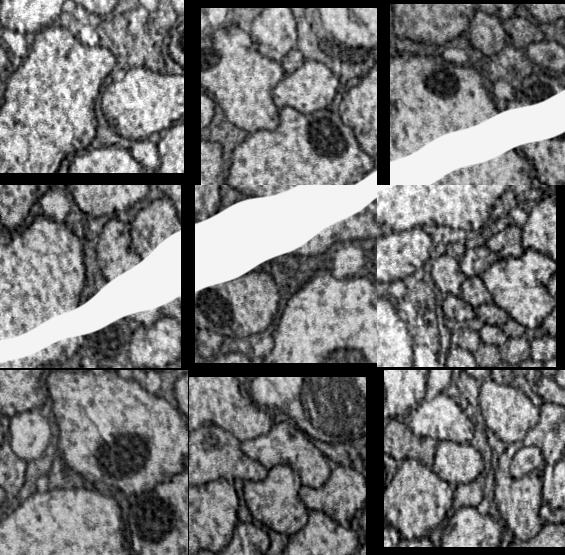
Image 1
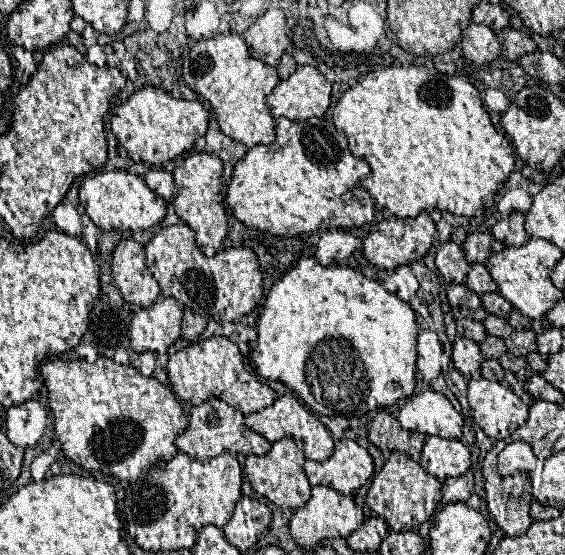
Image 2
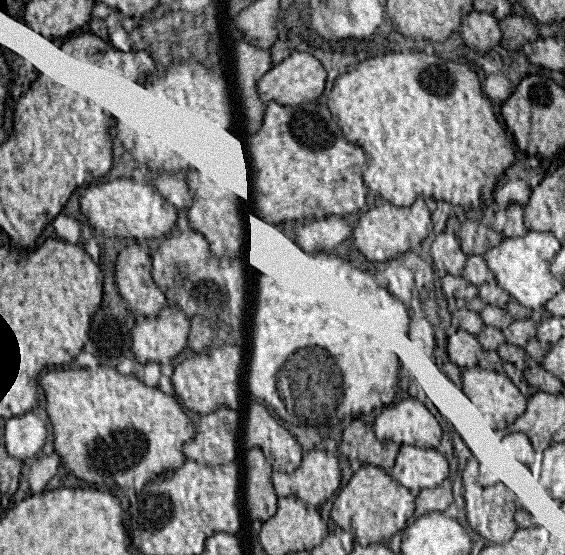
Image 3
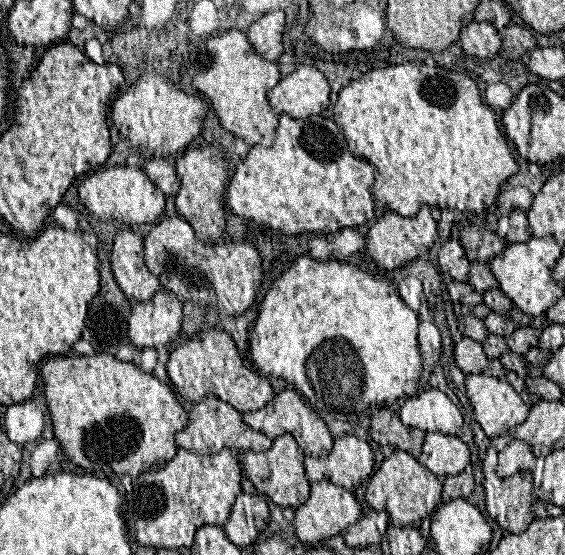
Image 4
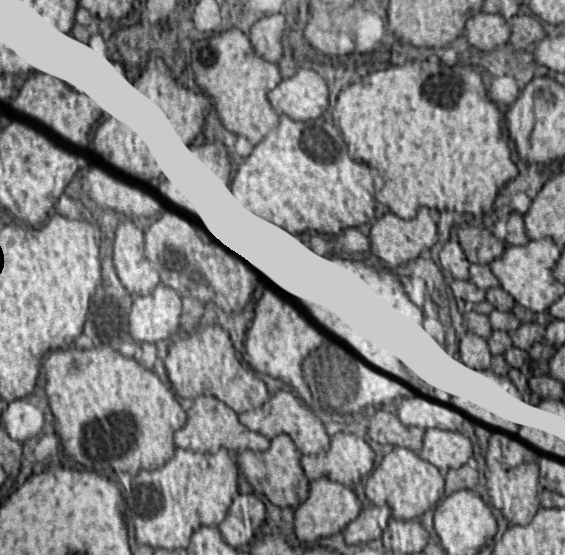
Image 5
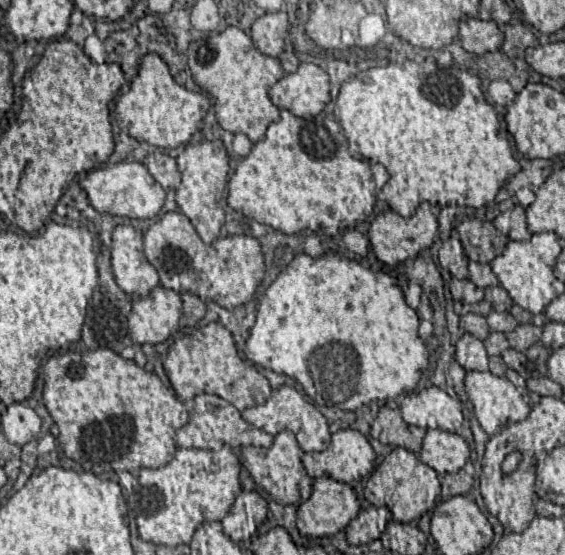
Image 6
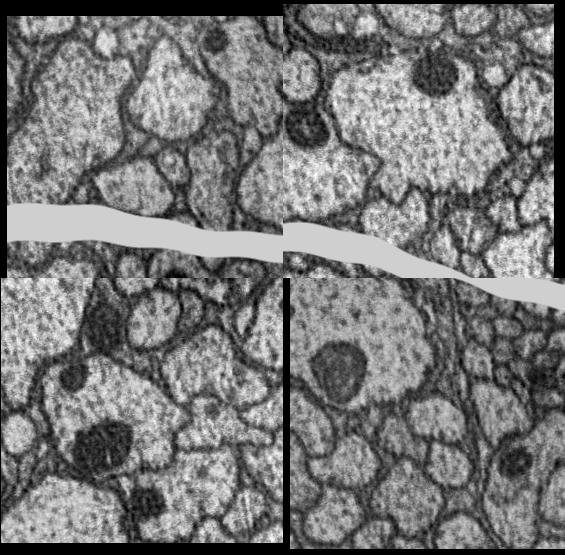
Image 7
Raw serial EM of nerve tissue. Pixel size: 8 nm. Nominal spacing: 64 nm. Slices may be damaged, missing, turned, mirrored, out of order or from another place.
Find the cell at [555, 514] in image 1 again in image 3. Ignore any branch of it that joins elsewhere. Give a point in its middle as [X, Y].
[526, 520]

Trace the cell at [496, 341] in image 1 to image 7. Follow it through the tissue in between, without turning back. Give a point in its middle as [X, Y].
[506, 327]

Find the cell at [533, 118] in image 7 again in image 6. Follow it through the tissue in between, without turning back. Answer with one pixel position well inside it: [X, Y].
[543, 121]

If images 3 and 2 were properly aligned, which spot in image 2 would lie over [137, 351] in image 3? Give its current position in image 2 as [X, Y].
[134, 339]

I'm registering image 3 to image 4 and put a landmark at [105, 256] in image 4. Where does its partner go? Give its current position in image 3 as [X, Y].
[108, 267]

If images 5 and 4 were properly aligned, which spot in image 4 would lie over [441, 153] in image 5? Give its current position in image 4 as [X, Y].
[442, 150]

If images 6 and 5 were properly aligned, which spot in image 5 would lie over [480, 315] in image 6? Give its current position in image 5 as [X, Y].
[483, 313]

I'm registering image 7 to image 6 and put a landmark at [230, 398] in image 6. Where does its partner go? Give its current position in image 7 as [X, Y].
[229, 400]

